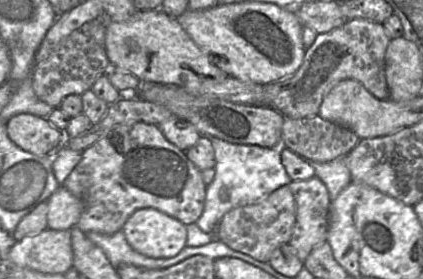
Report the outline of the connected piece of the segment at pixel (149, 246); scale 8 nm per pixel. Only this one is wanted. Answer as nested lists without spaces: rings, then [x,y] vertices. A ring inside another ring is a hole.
[[[154,208],[134,211],[121,232],[132,249],[150,258],[171,258],[186,246],[186,226]]]

